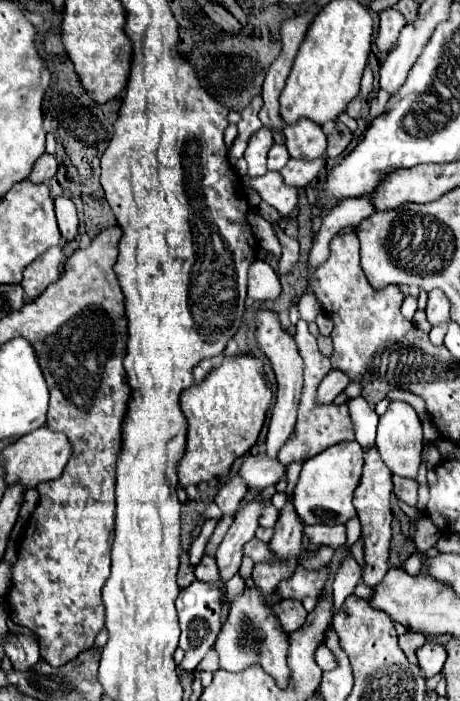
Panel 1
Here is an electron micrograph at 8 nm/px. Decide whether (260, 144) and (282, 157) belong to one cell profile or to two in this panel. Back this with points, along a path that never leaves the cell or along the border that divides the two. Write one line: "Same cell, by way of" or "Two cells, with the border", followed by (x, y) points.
Two cells, with the border (268, 171), (267, 155), (270, 151), (270, 148), (275, 143)

